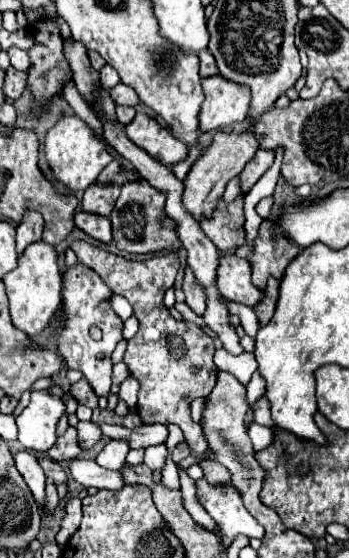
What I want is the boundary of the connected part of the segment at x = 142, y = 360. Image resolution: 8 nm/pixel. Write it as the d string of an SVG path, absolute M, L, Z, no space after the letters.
M75 240L71 244L71 250L77 254L79 262L95 270L115 294L125 296L131 302L135 316L139 318L139 332L131 340L127 340L127 350L123 356L123 362L127 364L131 376L135 376L141 382L137 404L139 416L143 418L143 422L179 424L185 434L185 442L189 444L191 456L203 454L207 450L207 442L203 438L201 426L191 422L189 404L191 400L209 394L215 386L215 346L213 340L197 324L185 324L175 320L163 304L163 294L167 288L173 286L179 270L177 254L171 252L165 256L153 256L147 262L139 262L111 254L103 248L97 248L81 240Z

